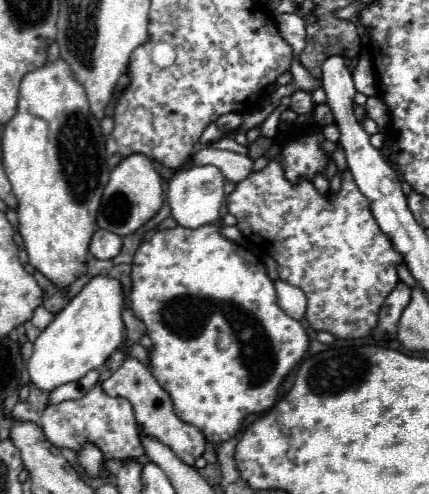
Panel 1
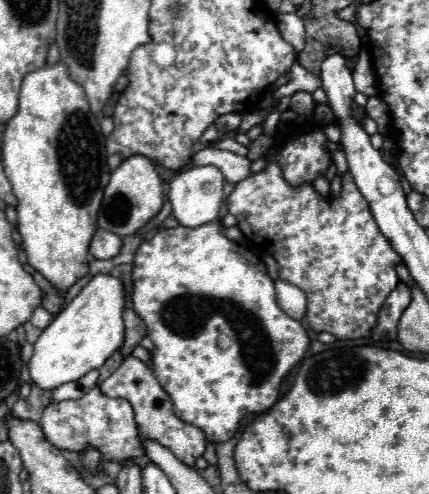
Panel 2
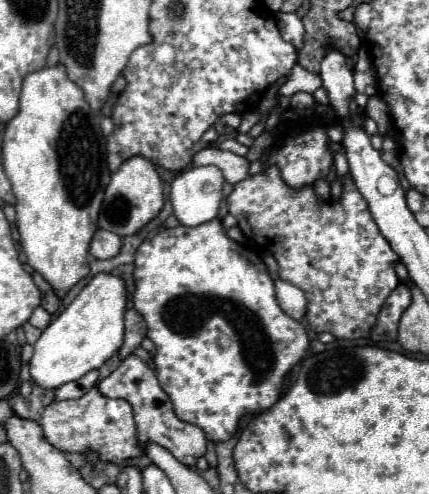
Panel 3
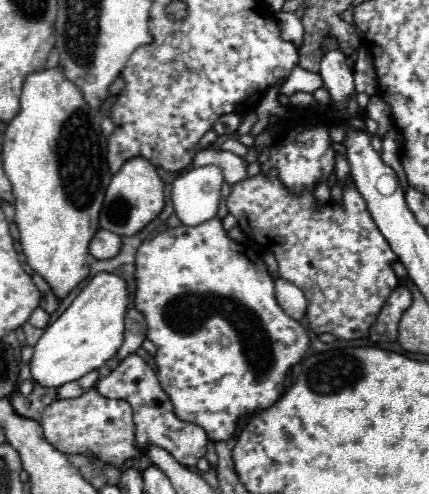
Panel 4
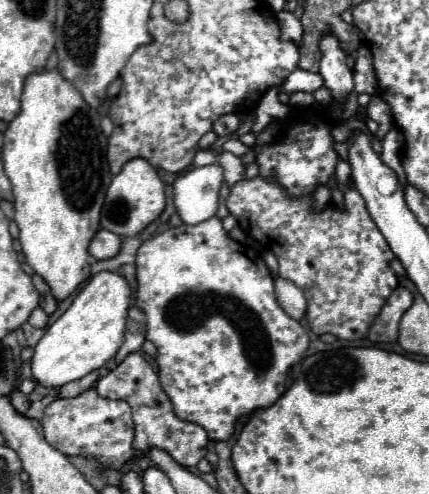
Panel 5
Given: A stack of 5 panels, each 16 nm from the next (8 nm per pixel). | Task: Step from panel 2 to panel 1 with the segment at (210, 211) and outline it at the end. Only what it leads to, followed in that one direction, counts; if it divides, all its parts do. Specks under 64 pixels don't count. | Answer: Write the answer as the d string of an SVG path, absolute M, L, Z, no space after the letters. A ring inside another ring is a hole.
M188 166L180 168L174 172L174 176L168 182L168 192L166 192L172 218L184 226L184 228L200 228L206 224L216 224L220 228L220 234L236 244L244 244L244 236L236 226L224 226L220 218L220 206L224 202L224 176L216 166Z

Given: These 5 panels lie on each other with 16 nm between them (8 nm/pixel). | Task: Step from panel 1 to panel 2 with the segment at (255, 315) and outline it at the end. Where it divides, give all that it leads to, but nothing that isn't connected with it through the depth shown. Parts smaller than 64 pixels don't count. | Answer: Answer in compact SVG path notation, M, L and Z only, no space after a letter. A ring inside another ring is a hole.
M218 222L200 228L160 230L152 240L142 242L134 256L132 284L132 308L144 320L154 342L152 372L170 394L176 416L200 428L208 442L230 440L246 414L266 412L278 400L286 374L308 350L308 334L278 306L274 282L266 274L264 262L248 248L228 240Z

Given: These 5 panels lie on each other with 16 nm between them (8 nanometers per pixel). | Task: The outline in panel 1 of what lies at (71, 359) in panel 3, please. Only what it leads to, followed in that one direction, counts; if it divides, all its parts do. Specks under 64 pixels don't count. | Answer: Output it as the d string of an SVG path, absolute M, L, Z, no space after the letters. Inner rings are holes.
M92 278L36 338L34 352L28 360L30 382L40 390L52 392L58 386L76 382L86 376L86 372L100 368L122 344L122 304L122 288L116 278Z

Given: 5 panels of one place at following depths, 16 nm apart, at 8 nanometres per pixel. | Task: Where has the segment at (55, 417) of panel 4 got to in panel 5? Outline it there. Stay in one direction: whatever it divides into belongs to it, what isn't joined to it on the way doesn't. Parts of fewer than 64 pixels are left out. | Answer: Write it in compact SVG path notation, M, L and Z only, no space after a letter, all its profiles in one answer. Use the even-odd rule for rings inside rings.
M96 388L86 390L76 398L58 398L46 410L42 418L42 428L48 444L68 456L92 456L104 466L120 470L124 462L134 458L134 422L132 408L124 400L102 398Z

